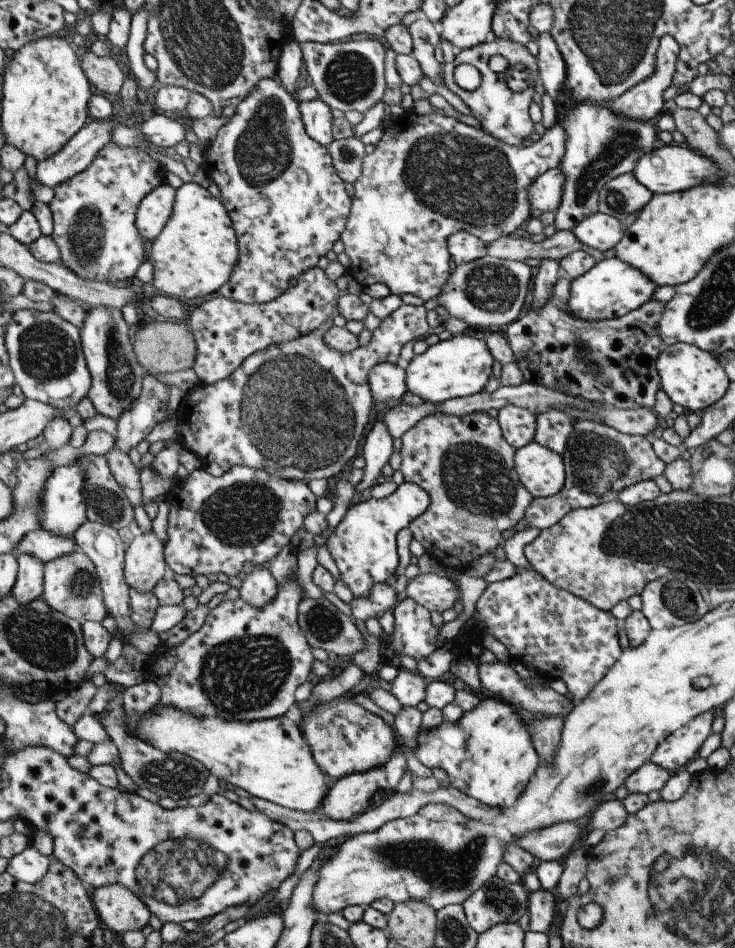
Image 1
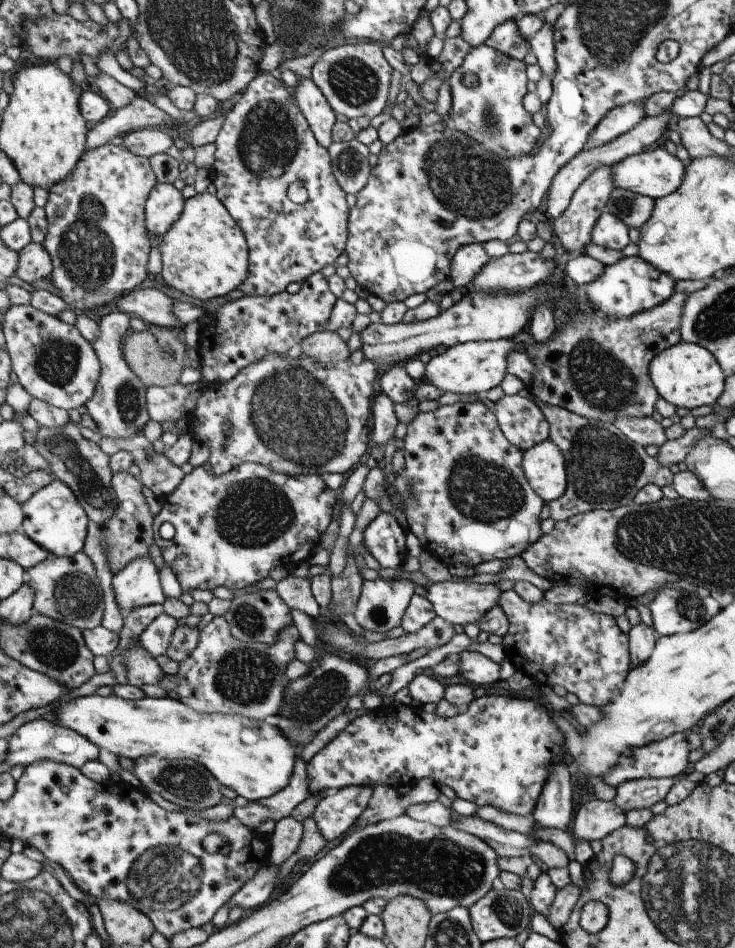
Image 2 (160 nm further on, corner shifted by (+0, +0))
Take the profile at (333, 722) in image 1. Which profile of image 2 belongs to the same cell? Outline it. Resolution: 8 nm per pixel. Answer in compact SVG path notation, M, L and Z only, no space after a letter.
M483 695L475 699L466 712L458 714L454 717L442 717L437 712L425 712L422 708L404 707L402 709L392 709L389 707L381 707L378 711L367 712L360 717L355 718L339 733L333 740L325 745L317 754L315 754L308 763L309 788L312 794L320 791L329 791L331 788L337 790L345 787L379 787L386 786L389 792L392 792L398 786L409 786L412 789L419 784L420 780L433 779L439 786L446 784L454 790L454 792L462 799L469 800L479 807L495 807L506 813L514 815L529 816L535 810L536 802L540 792L544 787L545 781L548 779L548 770L553 763L559 763L563 754L563 734L559 728L553 723L549 709L546 709L543 703L533 698L511 698L511 696L502 695Z

